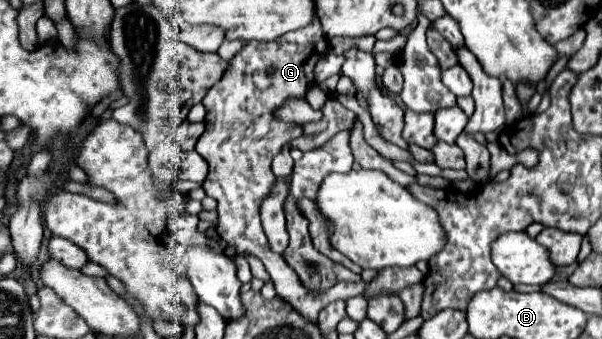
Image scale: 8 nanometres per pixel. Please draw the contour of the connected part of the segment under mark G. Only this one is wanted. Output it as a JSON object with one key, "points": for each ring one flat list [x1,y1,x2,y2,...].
{"points":[[318,18,314,20,314,24,310,24,310,28,286,32,278,40,270,40,270,42,252,40,252,42,248,42,230,60,230,64,234,64,234,68,230,68,230,72,226,72,226,76,222,76,222,80,218,84,214,84,214,88,210,88,210,92,204,96,202,104,206,106,206,130,196,142,196,150,210,164,210,172,208,172,208,178,204,180,202,188,210,198,214,198,218,202,218,226,216,226,216,230,218,230,220,238,232,250,236,250,236,254,240,254,240,256,244,256,244,254,258,256,264,262,270,278,274,280,276,292,282,298,286,298,298,312,302,312,302,316,306,316,310,320,316,320,318,312,322,308,326,308,330,302,342,300,344,296,352,298,352,296,362,294,366,284,364,282,338,282,328,292,320,292,320,294,308,292,300,284,294,270,290,270,290,266,284,262,284,258,270,252,270,248,266,244,264,230,262,230,262,222,260,222,260,206,262,206,262,200,266,200,266,196,270,196,270,192,274,188,274,174,270,170,272,158,282,150,282,146,288,140,302,136,302,128,298,124,284,124,284,122,276,120,270,112,274,112,286,98,306,94,306,88,314,82,314,66,326,52,328,52,328,40,322,36,322,28,318,24]]}

